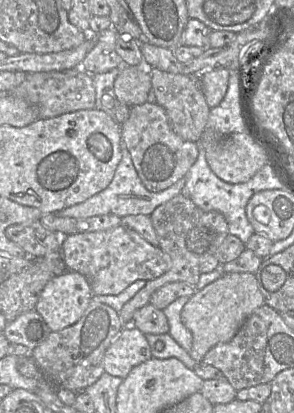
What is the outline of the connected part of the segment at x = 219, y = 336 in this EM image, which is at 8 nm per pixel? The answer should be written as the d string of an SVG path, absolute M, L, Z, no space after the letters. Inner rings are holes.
M223 273L203 289L195 291L181 311L182 323L192 333L191 357L200 363L212 347L230 341L249 315L264 304L252 273Z

